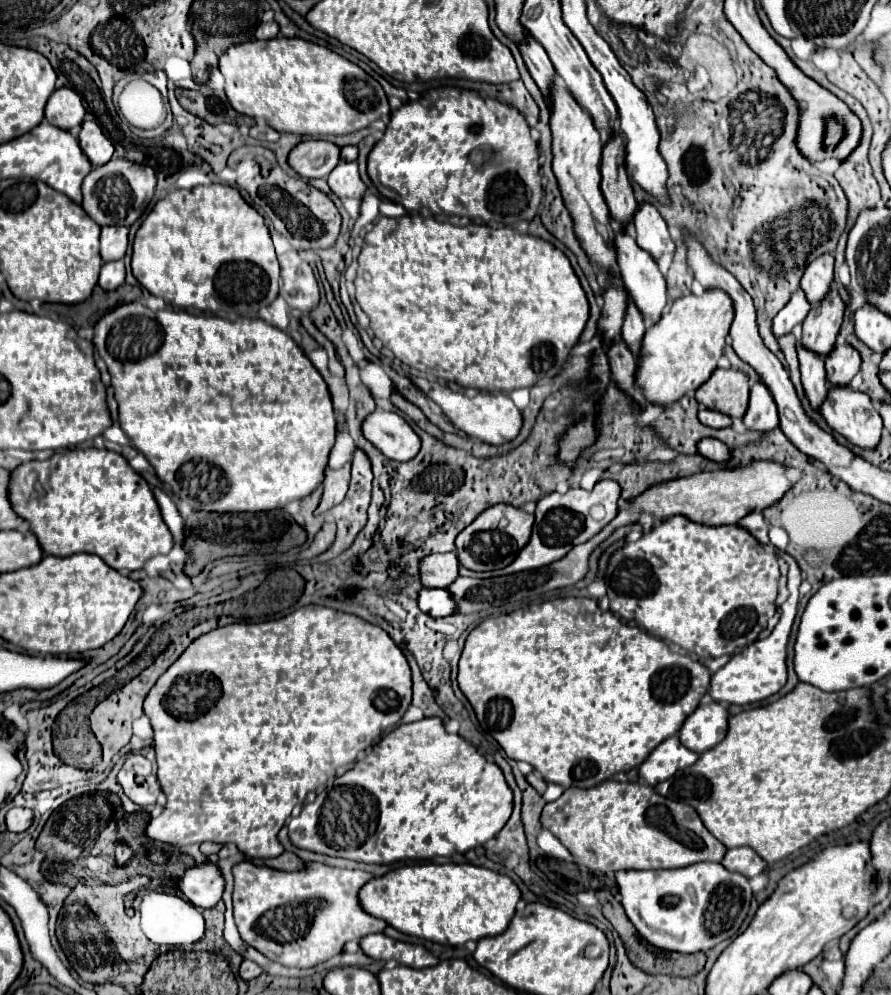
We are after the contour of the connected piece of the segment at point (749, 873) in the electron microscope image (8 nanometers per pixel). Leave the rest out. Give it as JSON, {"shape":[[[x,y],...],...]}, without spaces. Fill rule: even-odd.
{"shape":[[[733,848],[733,850],[727,850],[727,854],[721,860],[721,864],[725,866],[725,870],[743,874],[745,878],[753,878],[753,876],[761,874],[767,868],[765,860],[761,860],[751,848]]]}

